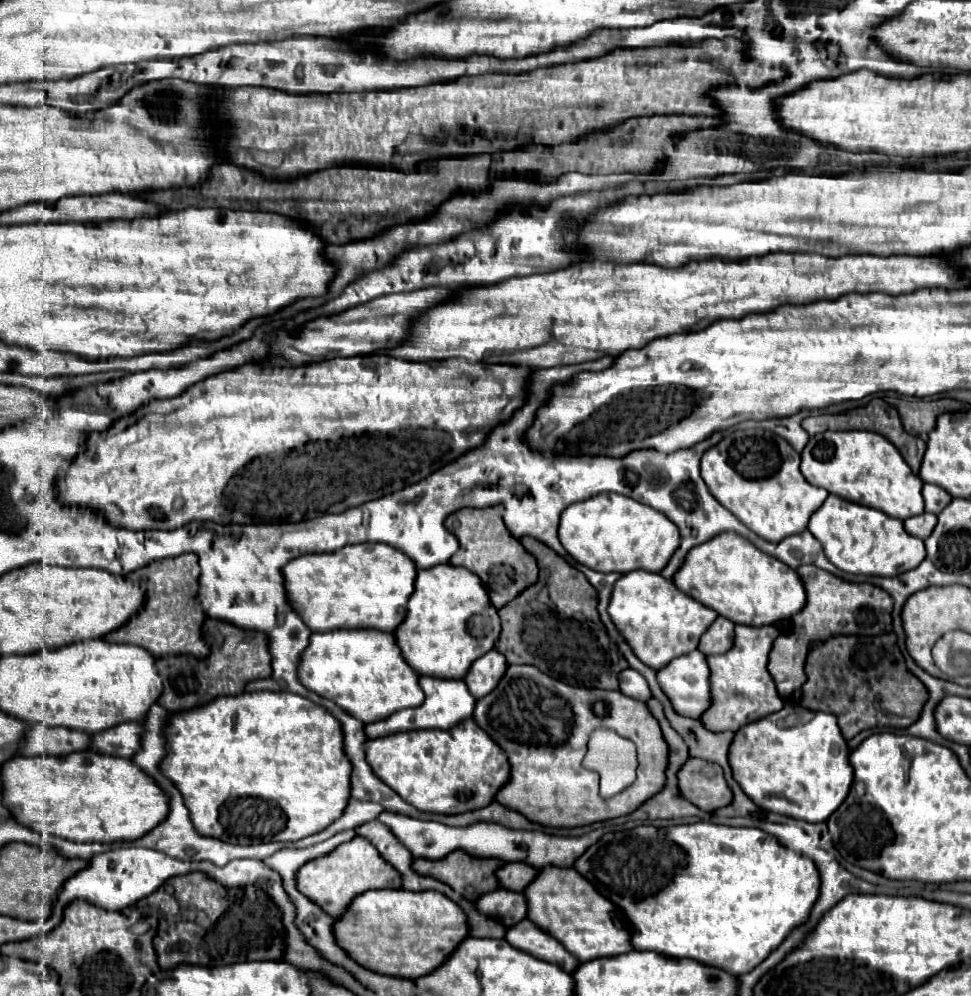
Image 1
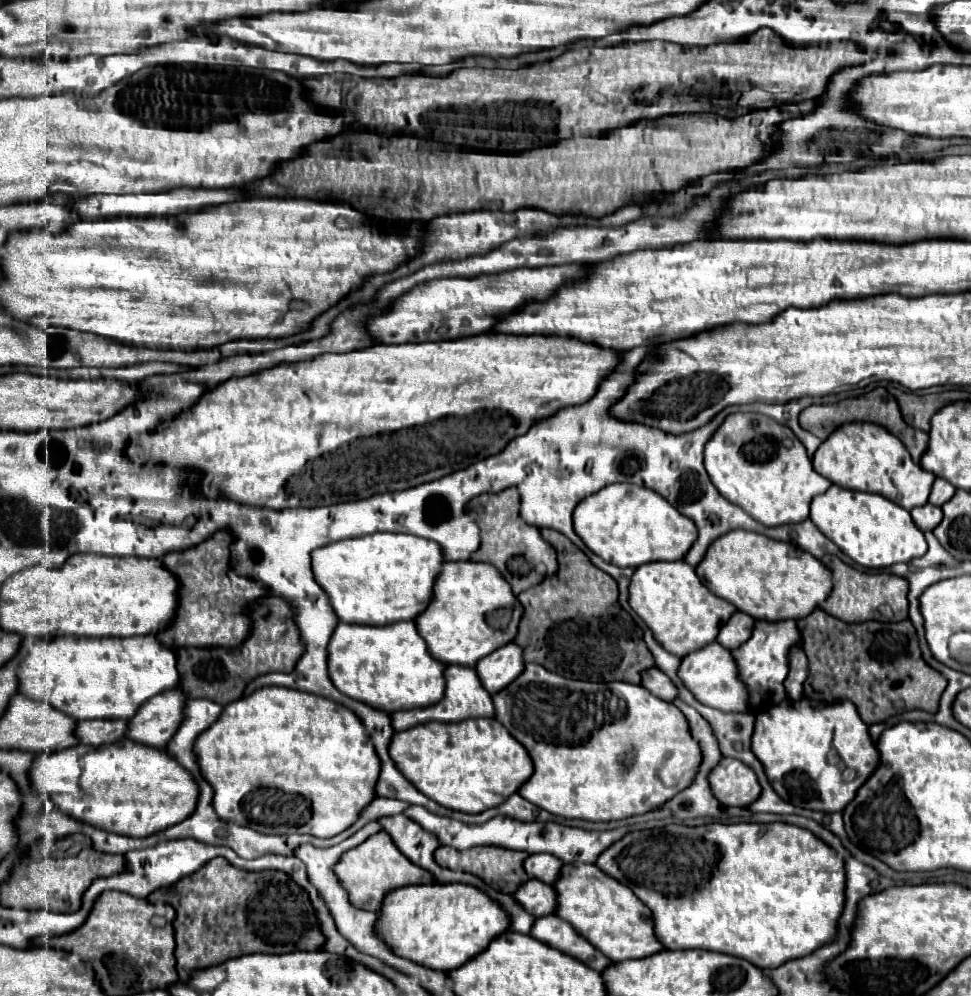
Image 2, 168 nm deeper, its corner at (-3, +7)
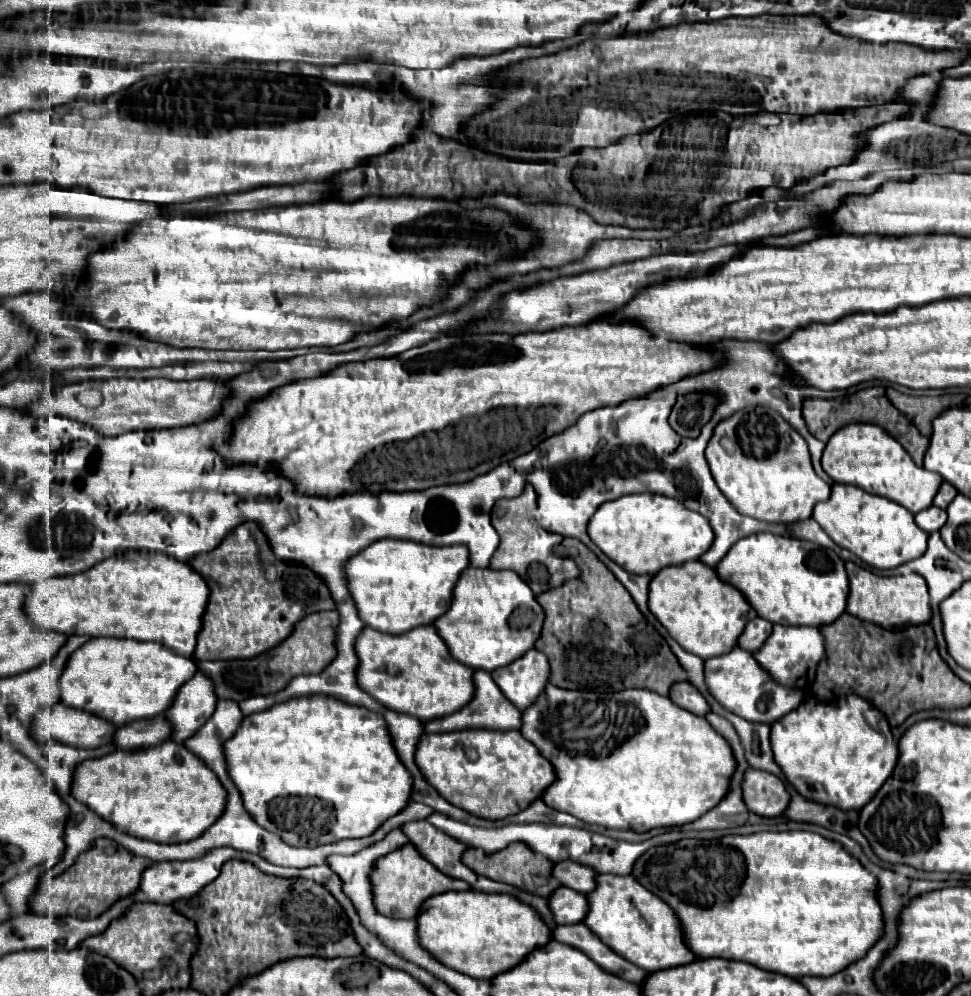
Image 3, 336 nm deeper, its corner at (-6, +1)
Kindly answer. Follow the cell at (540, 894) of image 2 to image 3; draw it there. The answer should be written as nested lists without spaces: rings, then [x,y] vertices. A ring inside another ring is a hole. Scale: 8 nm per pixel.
[[[565,886],[557,888],[549,896],[549,906],[557,924],[577,924],[587,914],[587,898]]]

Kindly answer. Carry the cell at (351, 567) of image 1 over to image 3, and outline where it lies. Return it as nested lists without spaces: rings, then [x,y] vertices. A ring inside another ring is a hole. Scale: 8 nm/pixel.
[[[383,538],[357,552],[345,562],[345,580],[347,590],[355,602],[357,614],[365,626],[385,632],[385,634],[403,634],[411,628],[433,624],[451,602],[451,590],[459,574],[469,566],[469,552],[465,546],[427,546],[413,540],[395,540]]]

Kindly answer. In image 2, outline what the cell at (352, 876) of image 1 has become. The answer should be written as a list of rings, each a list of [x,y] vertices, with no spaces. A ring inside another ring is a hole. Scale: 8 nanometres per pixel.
[[[378,832],[370,836],[364,844],[348,850],[340,862],[334,866],[338,878],[342,880],[344,888],[350,894],[350,902],[356,908],[378,912],[382,908],[382,900],[388,892],[402,886],[412,884],[428,884],[428,872],[416,864],[412,864],[392,842],[392,838],[386,832]]]

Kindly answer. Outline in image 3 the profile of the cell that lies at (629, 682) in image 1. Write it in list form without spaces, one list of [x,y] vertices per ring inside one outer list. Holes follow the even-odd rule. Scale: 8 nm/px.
[[[675,682],[669,690],[669,698],[677,706],[681,706],[681,708],[697,714],[697,716],[703,716],[703,714],[709,712],[709,706],[707,706],[705,698],[699,692],[695,692],[695,688],[687,682]]]

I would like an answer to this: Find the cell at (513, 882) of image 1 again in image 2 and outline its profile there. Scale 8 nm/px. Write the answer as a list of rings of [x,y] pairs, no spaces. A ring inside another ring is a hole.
[[[532,854],[532,856],[526,858],[524,868],[534,878],[538,878],[546,884],[554,884],[560,878],[562,862],[552,854]]]

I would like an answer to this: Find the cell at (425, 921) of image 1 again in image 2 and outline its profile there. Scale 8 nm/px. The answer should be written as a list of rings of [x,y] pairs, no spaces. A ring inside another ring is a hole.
[[[426,884],[404,886],[384,898],[378,934],[398,956],[450,972],[488,948],[488,942],[508,928],[508,912],[482,890],[470,884]]]

